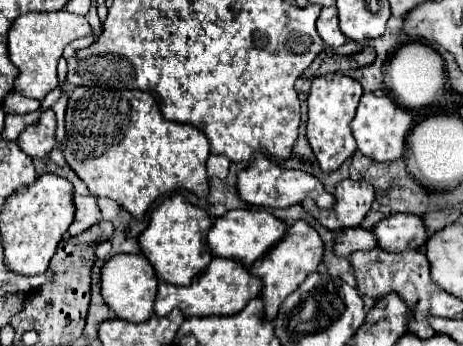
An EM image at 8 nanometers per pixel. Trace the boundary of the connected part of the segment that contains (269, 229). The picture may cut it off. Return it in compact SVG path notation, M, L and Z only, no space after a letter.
M235 209L225 213L223 217L217 217L213 227L207 233L207 245L213 257L225 257L239 261L243 265L251 265L257 261L257 257L265 255L281 237L285 235L287 225L279 221L269 211L247 211L247 209Z

